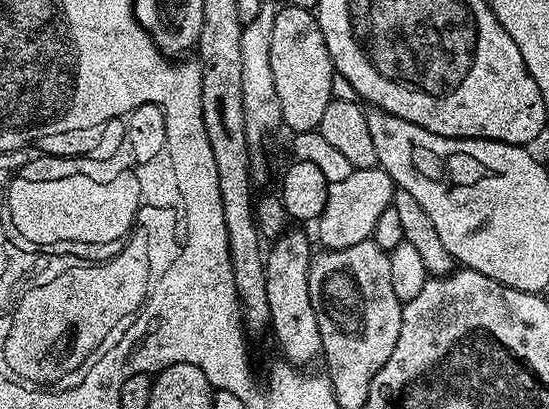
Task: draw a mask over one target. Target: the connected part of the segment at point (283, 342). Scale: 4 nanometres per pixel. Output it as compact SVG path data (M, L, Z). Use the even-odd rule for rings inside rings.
M288 230L277 236L267 249L264 262L266 302L270 302L270 332L276 335L276 340L284 351L283 359L293 366L308 366L315 356L317 359L321 355L322 346L318 318L314 314L314 306L310 306L308 285L308 267L314 255L314 248L308 245L306 233L292 231Z

